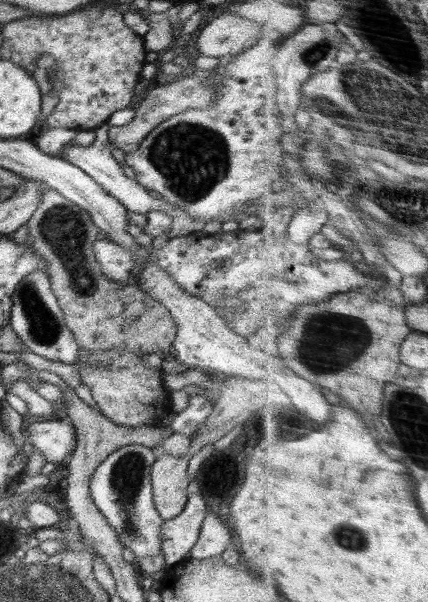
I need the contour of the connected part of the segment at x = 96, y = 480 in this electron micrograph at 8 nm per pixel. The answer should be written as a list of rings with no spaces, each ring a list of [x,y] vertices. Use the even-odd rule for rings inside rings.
[[[131,444],[113,450],[93,472],[89,489],[91,499],[117,533],[118,540],[129,547],[135,557],[156,557],[162,551],[164,519],[155,507],[150,471],[156,454],[152,448]]]

